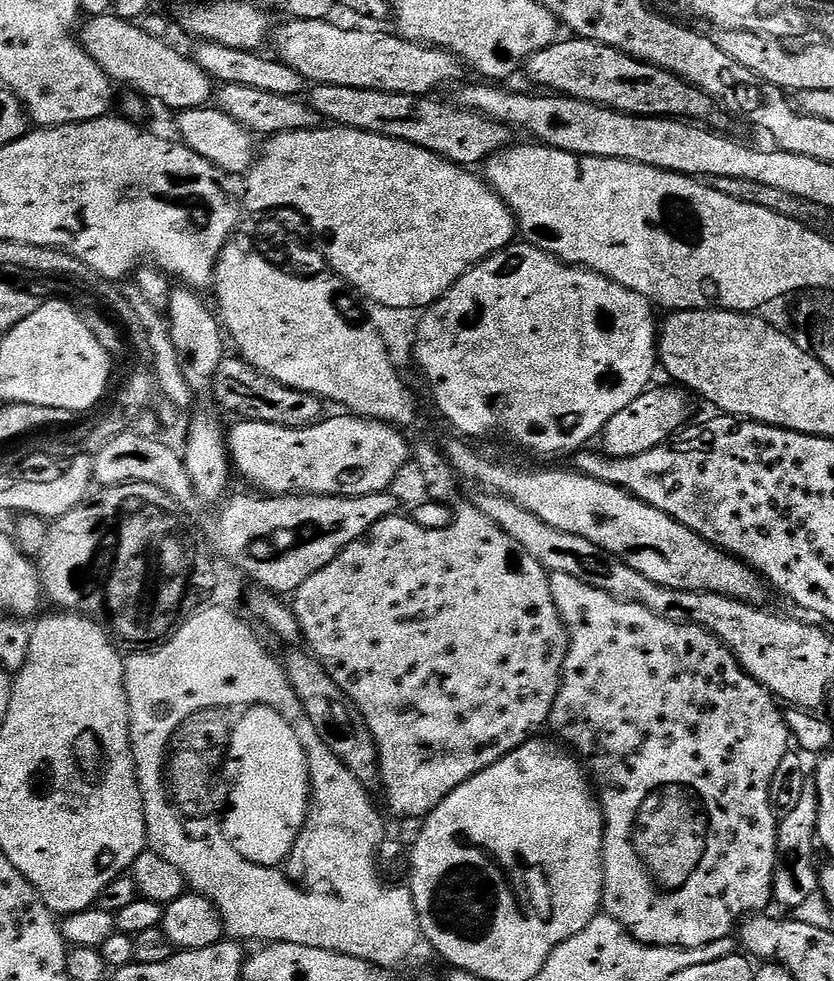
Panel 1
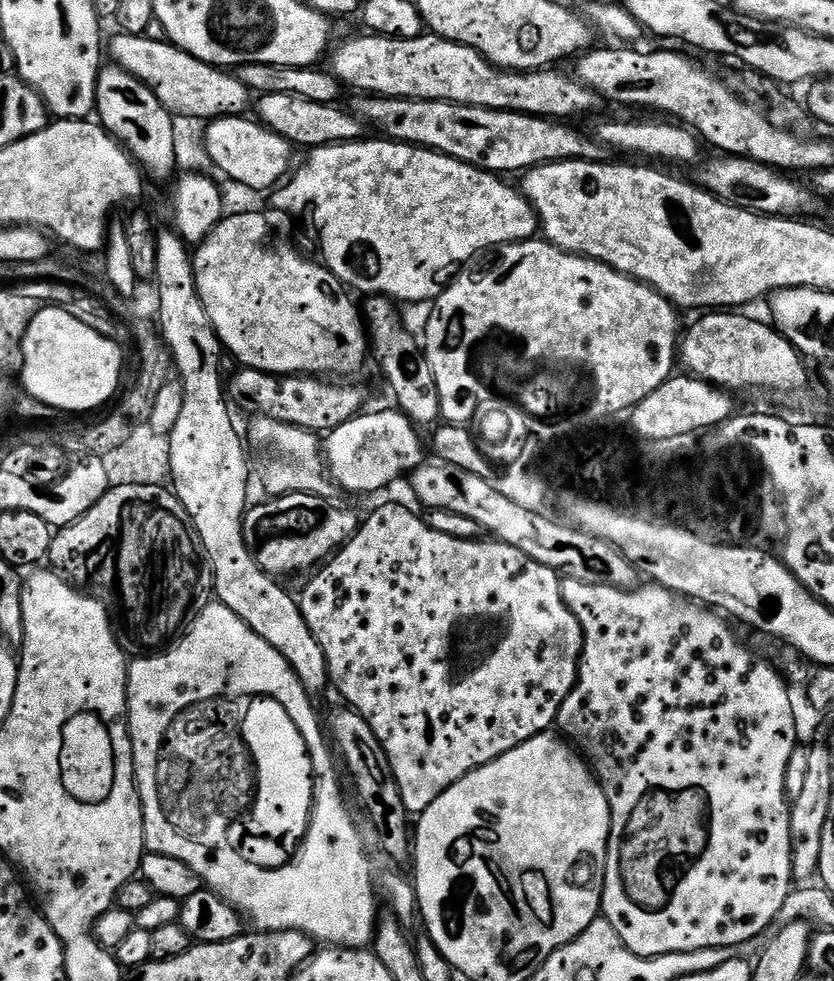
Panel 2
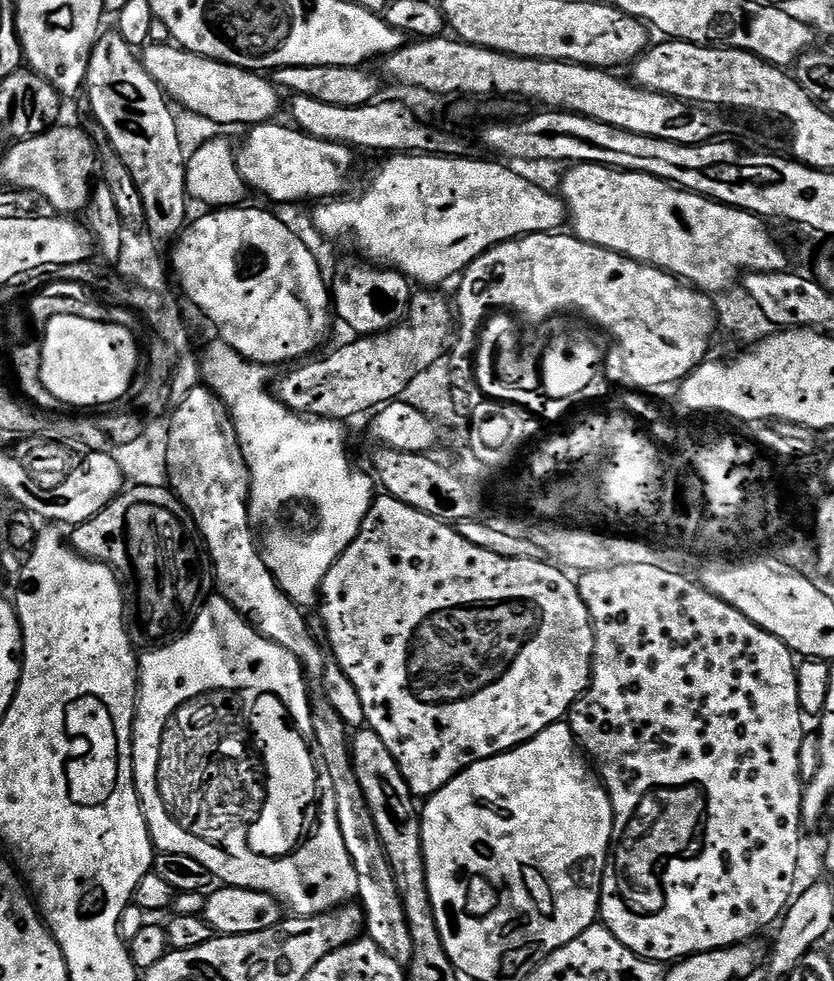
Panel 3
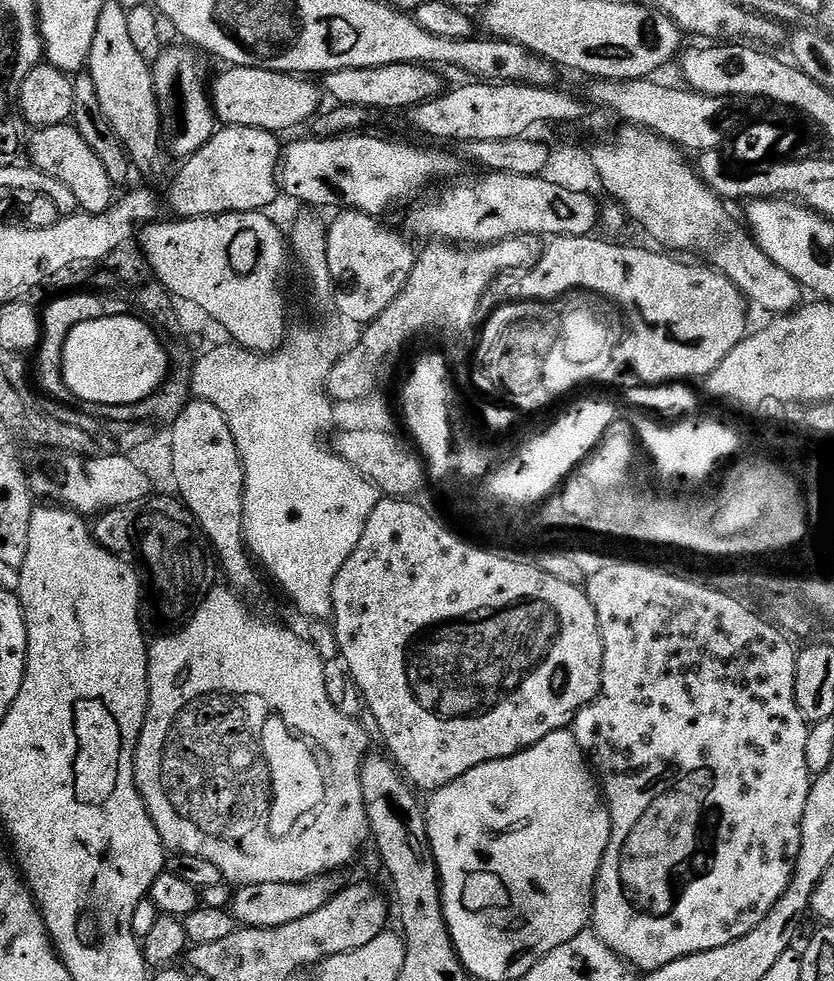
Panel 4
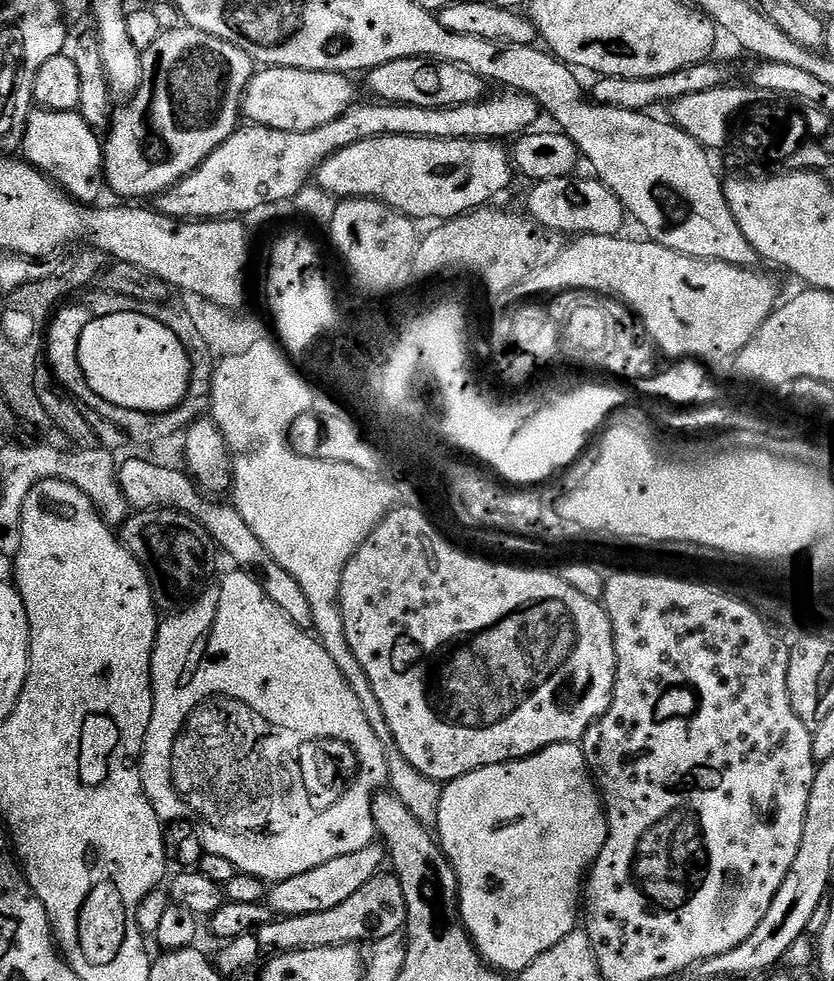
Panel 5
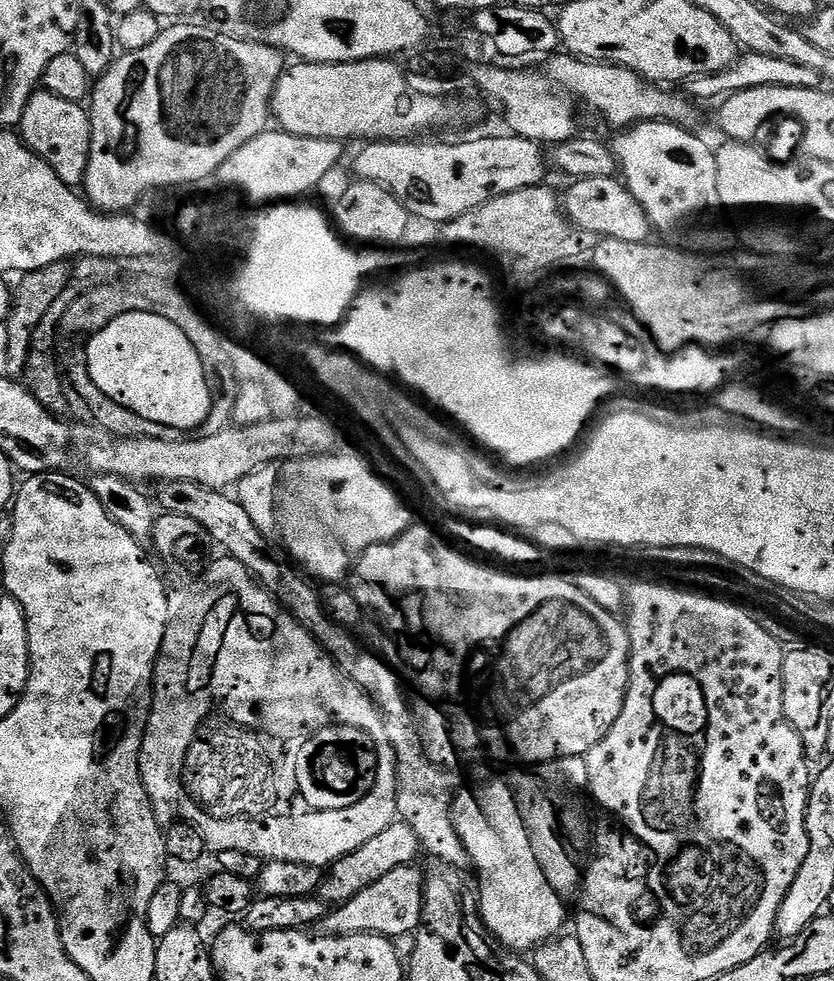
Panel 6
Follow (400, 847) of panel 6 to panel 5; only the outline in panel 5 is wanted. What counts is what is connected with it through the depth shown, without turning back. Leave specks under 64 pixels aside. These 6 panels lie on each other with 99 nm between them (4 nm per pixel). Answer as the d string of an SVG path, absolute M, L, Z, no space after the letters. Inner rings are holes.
M365 843L362 850L354 850L354 854L342 854L342 858L334 858L322 866L314 866L302 874L286 876L275 881L276 884L267 889L266 904L277 917L305 916L306 914L322 914L322 910L334 910L338 902L346 902L361 886L366 886L370 878L385 867L386 852L379 843Z

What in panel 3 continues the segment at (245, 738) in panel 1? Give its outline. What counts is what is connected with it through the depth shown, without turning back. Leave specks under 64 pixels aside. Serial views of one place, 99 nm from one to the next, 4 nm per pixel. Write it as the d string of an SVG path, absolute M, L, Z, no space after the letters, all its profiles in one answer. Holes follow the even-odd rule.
M264 696L264 700L256 704L256 716L252 716L252 720L256 720L256 736L260 736L260 744L264 744L268 772L272 772L272 796L268 796L268 808L264 808L260 824L252 828L252 848L256 848L256 852L276 856L276 852L288 852L288 848L292 848L292 836L304 829L312 801L312 788L318 781L318 767L308 764L308 752L304 752L300 736L284 724L284 708L280 708L272 696Z

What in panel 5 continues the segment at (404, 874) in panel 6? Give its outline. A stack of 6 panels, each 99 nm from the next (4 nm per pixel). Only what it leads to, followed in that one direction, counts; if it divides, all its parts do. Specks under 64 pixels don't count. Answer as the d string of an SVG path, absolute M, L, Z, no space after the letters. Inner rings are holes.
M377 874L372 876L370 882L366 882L366 886L361 886L351 898L346 898L346 902L338 902L338 906L334 906L334 910L322 910L322 914L285 916L273 919L271 924L263 924L258 930L261 946L264 948L276 948L272 950L282 953L296 952L300 948L329 948L339 944L364 946L369 941L390 938L390 934L401 931L406 924L404 918L404 895L398 878L394 874L384 875Z

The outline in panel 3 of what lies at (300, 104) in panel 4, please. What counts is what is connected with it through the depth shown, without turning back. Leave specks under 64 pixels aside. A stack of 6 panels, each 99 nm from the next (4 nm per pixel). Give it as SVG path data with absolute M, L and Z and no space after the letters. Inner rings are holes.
M172 42L156 43L149 43L143 49L144 68L150 78L158 82L160 89L186 111L196 116L205 116L212 124L251 126L267 124L275 117L272 115L280 108L281 93L267 75L199 56Z

